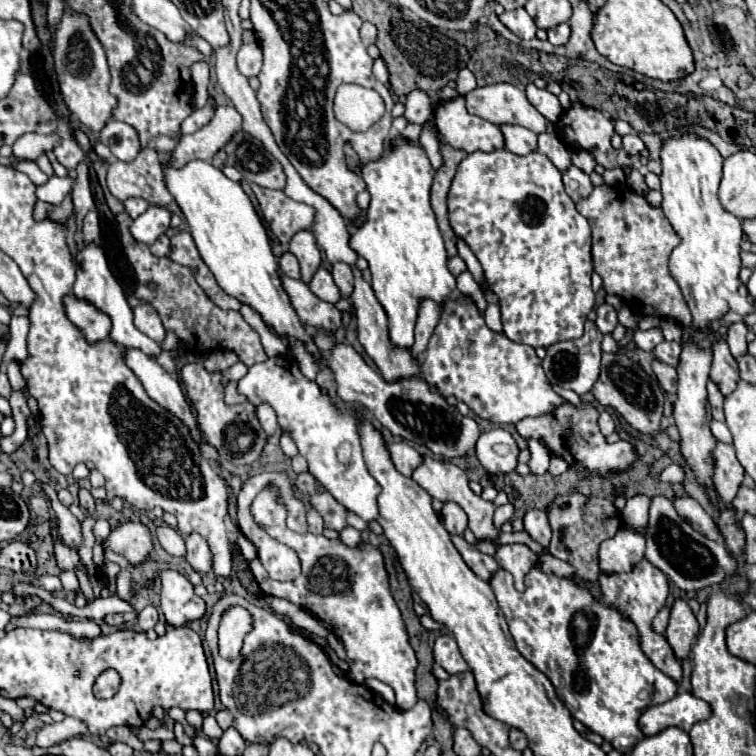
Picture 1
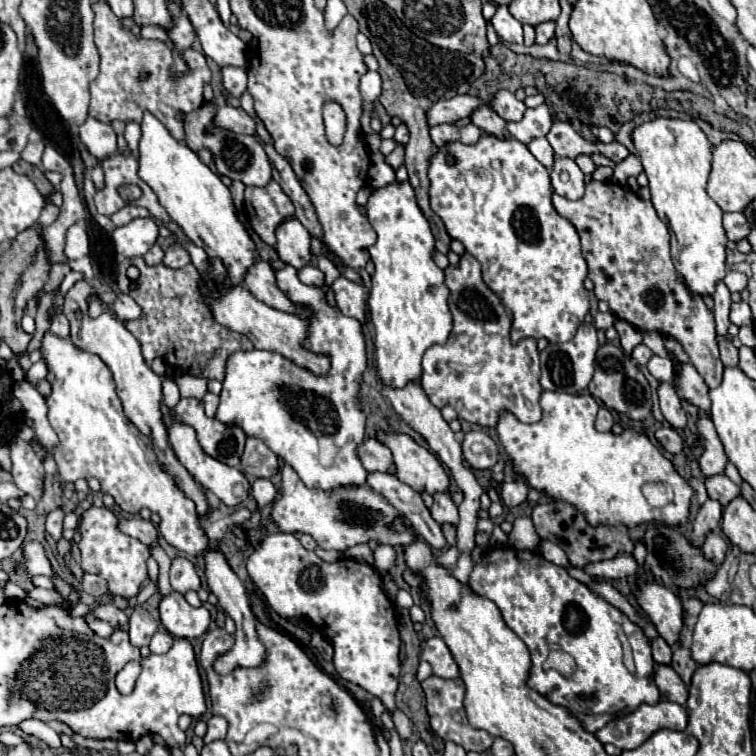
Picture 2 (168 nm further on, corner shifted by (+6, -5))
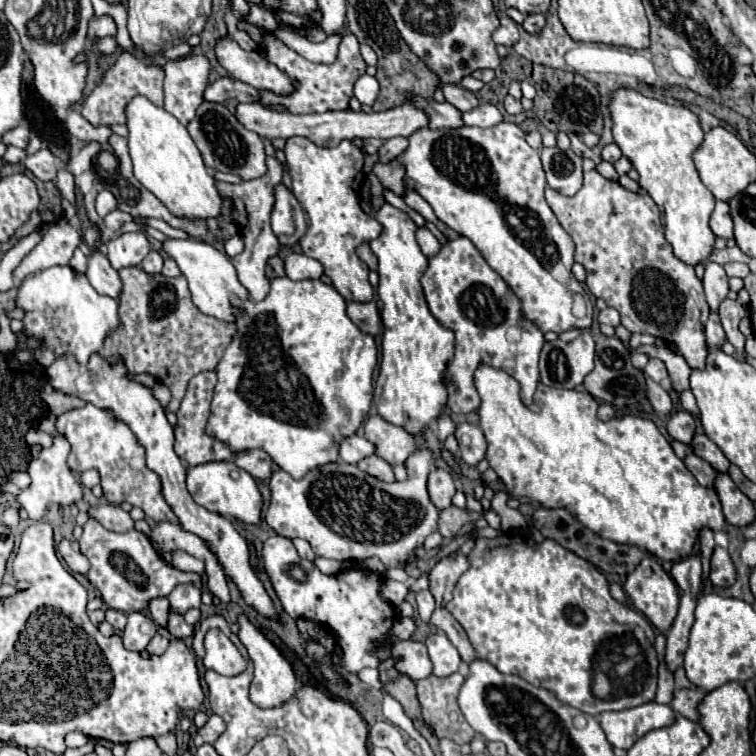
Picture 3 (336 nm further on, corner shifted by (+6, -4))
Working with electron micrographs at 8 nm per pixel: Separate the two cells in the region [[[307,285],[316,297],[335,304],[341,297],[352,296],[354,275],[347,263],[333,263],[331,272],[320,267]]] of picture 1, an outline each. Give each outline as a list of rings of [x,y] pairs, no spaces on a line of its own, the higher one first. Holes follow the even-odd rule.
[[[333,263],[331,270],[332,278],[336,283],[337,291],[344,299],[350,299],[354,289],[354,275],[347,263]]]
[[[320,267],[314,273],[314,276],[312,276],[307,285],[316,297],[328,303],[335,304],[341,298],[340,291],[337,291],[331,272],[324,267]]]

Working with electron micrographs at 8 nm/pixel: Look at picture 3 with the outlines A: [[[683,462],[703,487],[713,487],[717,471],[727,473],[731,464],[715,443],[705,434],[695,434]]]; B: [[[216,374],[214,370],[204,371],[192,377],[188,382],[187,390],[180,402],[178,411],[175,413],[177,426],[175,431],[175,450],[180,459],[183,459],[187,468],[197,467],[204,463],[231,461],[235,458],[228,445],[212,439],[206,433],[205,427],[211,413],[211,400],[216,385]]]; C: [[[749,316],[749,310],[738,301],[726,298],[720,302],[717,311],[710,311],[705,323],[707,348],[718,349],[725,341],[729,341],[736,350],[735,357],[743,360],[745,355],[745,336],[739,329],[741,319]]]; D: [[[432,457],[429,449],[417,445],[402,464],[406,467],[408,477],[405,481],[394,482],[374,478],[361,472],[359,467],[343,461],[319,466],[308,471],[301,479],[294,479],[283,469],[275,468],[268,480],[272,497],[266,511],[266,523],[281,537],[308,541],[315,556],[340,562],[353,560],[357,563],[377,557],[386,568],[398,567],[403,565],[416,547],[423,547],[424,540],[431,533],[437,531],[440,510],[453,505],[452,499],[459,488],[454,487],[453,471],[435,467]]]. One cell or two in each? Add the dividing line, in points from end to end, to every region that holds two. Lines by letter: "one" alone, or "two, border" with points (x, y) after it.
A: two, border (690, 450), (704, 459), (717, 470)
B: one
C: two, border (717, 312), (721, 326), (727, 340)
D: two, border (434, 466), (427, 475), (426, 488), (431, 501), (439, 510)

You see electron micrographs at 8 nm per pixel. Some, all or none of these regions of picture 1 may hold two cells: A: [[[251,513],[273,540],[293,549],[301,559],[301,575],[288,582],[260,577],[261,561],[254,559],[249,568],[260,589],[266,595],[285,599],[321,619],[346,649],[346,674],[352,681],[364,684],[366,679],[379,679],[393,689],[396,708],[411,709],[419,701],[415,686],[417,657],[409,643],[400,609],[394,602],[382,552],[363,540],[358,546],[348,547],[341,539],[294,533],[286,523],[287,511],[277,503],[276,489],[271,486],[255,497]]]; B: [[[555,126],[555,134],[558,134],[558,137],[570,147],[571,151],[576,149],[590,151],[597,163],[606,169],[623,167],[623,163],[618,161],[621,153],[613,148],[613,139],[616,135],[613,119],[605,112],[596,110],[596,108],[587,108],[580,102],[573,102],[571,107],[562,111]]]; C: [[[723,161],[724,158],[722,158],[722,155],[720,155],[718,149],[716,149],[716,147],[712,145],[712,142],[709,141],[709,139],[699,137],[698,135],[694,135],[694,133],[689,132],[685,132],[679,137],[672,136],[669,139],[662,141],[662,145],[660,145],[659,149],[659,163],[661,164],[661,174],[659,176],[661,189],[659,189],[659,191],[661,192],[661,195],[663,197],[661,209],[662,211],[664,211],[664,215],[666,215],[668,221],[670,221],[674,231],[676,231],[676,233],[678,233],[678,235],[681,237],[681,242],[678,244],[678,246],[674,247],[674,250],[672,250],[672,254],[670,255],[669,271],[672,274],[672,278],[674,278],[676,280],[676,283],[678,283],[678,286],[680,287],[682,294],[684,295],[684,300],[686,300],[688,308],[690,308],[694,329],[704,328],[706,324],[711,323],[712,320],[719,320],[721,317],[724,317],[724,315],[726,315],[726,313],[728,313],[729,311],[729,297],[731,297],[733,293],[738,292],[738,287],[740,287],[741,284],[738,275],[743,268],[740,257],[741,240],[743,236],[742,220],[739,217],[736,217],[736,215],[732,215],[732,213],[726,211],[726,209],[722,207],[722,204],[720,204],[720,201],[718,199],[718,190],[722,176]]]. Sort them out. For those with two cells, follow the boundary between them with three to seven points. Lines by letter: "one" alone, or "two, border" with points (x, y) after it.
A: one
B: one
C: one

